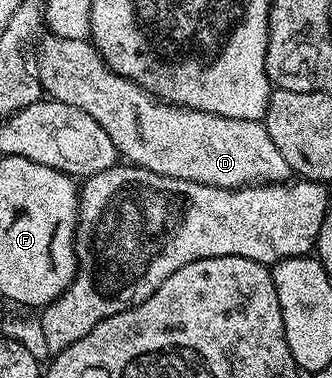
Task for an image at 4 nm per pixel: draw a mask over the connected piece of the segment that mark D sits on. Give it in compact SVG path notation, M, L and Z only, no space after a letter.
M44 34L34 48L34 71L41 89L51 99L66 102L77 110L86 110L114 142L117 153L127 163L145 168L154 174L178 178L186 182L198 182L219 188L247 188L262 184L282 184L293 175L292 167L282 158L282 150L274 146L274 138L265 130L260 120L226 118L209 112L199 112L193 108L179 108L176 104L165 104L148 93L141 84L135 84L105 62L88 40L75 40Z

